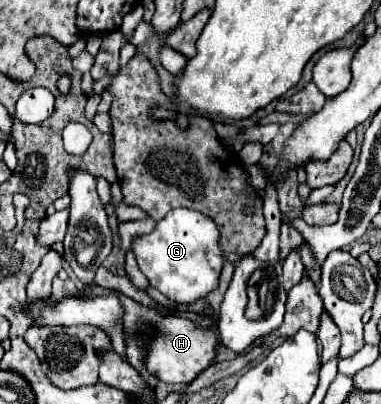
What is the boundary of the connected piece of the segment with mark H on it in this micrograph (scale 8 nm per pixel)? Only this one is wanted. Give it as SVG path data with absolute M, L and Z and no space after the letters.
M122 293L120 301L124 307L124 331L136 333L144 327L154 327L154 335L148 341L148 353L146 353L146 369L150 373L156 373L160 381L164 383L192 383L204 369L216 363L216 347L218 347L218 335L214 329L200 329L190 319L178 317L178 315L158 315L152 307L144 307Z

